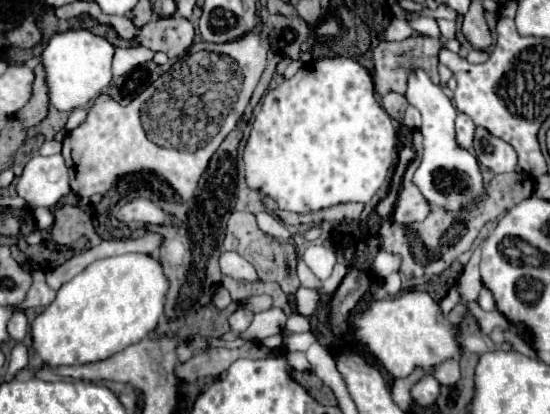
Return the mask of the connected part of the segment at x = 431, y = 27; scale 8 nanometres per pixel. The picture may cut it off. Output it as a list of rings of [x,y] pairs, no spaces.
[[[418,17],[410,23],[418,33],[422,35],[430,35],[430,37],[440,37],[440,29],[438,29],[438,21],[432,17]]]

